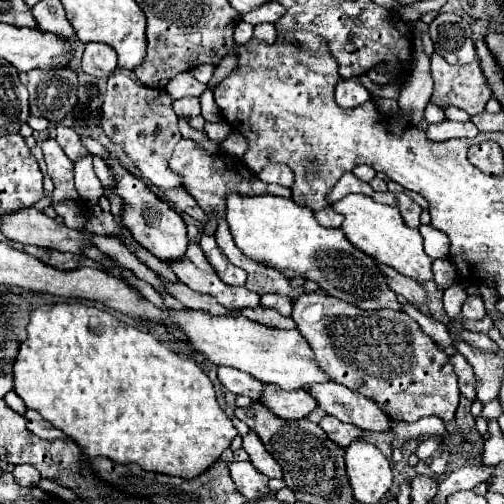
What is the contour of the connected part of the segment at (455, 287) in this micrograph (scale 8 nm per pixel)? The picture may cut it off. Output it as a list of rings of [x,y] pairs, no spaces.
[[[457,282],[451,284],[445,294],[443,294],[443,304],[445,304],[445,312],[449,318],[459,318],[461,312],[461,304],[467,298],[467,292],[463,286],[459,286]]]

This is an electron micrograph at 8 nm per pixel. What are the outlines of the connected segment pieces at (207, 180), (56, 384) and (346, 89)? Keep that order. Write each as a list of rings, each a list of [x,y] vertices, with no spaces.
[[[181,138],[173,150],[173,156],[169,160],[169,166],[175,174],[181,176],[183,188],[197,200],[201,210],[207,214],[207,222],[203,224],[203,234],[215,234],[217,222],[225,218],[225,200],[227,194],[235,192],[241,196],[261,196],[261,194],[271,194],[271,196],[281,196],[281,198],[291,198],[291,190],[279,184],[265,184],[257,178],[255,172],[251,172],[241,158],[227,156],[225,152],[209,154],[203,150],[195,140]]]
[[[73,302],[33,308],[27,324],[27,340],[19,348],[13,374],[15,392],[25,406],[37,410],[47,422],[63,430],[89,458],[105,456],[113,462],[135,462],[147,472],[195,478],[237,436],[231,418],[227,418],[215,400],[211,380],[195,362],[179,358],[149,332],[121,324],[115,316],[95,306]]]
[[[341,78],[335,88],[335,100],[341,108],[355,108],[355,106],[361,106],[363,102],[371,100],[371,94],[355,78],[349,78],[349,80]]]

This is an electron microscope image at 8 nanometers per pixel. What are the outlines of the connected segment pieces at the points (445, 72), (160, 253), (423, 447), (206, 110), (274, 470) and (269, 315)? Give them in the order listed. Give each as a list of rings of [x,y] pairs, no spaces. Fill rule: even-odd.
[[[437,52],[431,56],[431,76],[435,82],[431,102],[437,106],[457,106],[469,114],[485,110],[493,92],[479,66],[479,60],[469,64],[449,64]]]
[[[113,156],[111,162],[111,172],[115,172],[115,180],[117,180],[117,188],[119,194],[123,196],[123,200],[127,200],[127,208],[123,212],[123,224],[127,226],[127,230],[133,234],[133,238],[145,248],[149,250],[153,256],[157,256],[163,262],[175,262],[181,260],[187,252],[189,246],[189,238],[187,238],[187,230],[185,230],[185,222],[181,220],[181,216],[163,200],[159,200],[143,180],[137,180],[133,174],[129,174]]]
[[[431,436],[431,438],[423,440],[423,442],[417,446],[415,454],[419,456],[419,460],[427,460],[427,458],[431,458],[431,456],[435,454],[435,450],[437,450],[439,446],[441,446],[441,438],[437,438],[437,436]]]
[[[207,88],[207,90],[199,96],[199,100],[201,100],[201,116],[203,116],[207,122],[219,122],[219,120],[221,120],[221,114],[219,114],[219,108],[217,108],[217,104],[215,104],[215,100],[213,100],[213,92]]]
[[[249,432],[245,438],[243,438],[243,448],[247,450],[249,458],[251,458],[251,464],[261,472],[265,474],[267,478],[283,478],[283,472],[279,468],[279,464],[273,460],[273,456],[265,450],[263,442],[259,440],[259,436],[255,432]]]
[[[257,306],[255,310],[245,308],[245,310],[237,312],[237,314],[243,314],[243,316],[255,320],[255,322],[263,322],[263,324],[273,326],[273,328],[295,328],[295,322],[293,322],[291,318],[281,316],[281,314],[275,312],[273,308],[261,308],[261,306]]]

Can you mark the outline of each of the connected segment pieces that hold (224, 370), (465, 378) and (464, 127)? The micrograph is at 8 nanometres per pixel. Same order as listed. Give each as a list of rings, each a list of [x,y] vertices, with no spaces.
[[[217,366],[217,378],[219,382],[233,394],[243,394],[249,396],[251,400],[259,400],[263,384],[247,374],[243,374],[241,370],[235,368],[227,368],[227,366]]]
[[[455,354],[449,358],[453,368],[455,368],[455,374],[459,378],[459,388],[461,388],[461,394],[467,398],[467,400],[475,400],[477,398],[477,392],[475,392],[475,372],[471,368],[471,364],[461,356],[461,354]]]
[[[439,122],[439,124],[429,124],[427,128],[427,138],[433,142],[445,142],[451,138],[475,138],[479,134],[479,128],[473,122]]]

